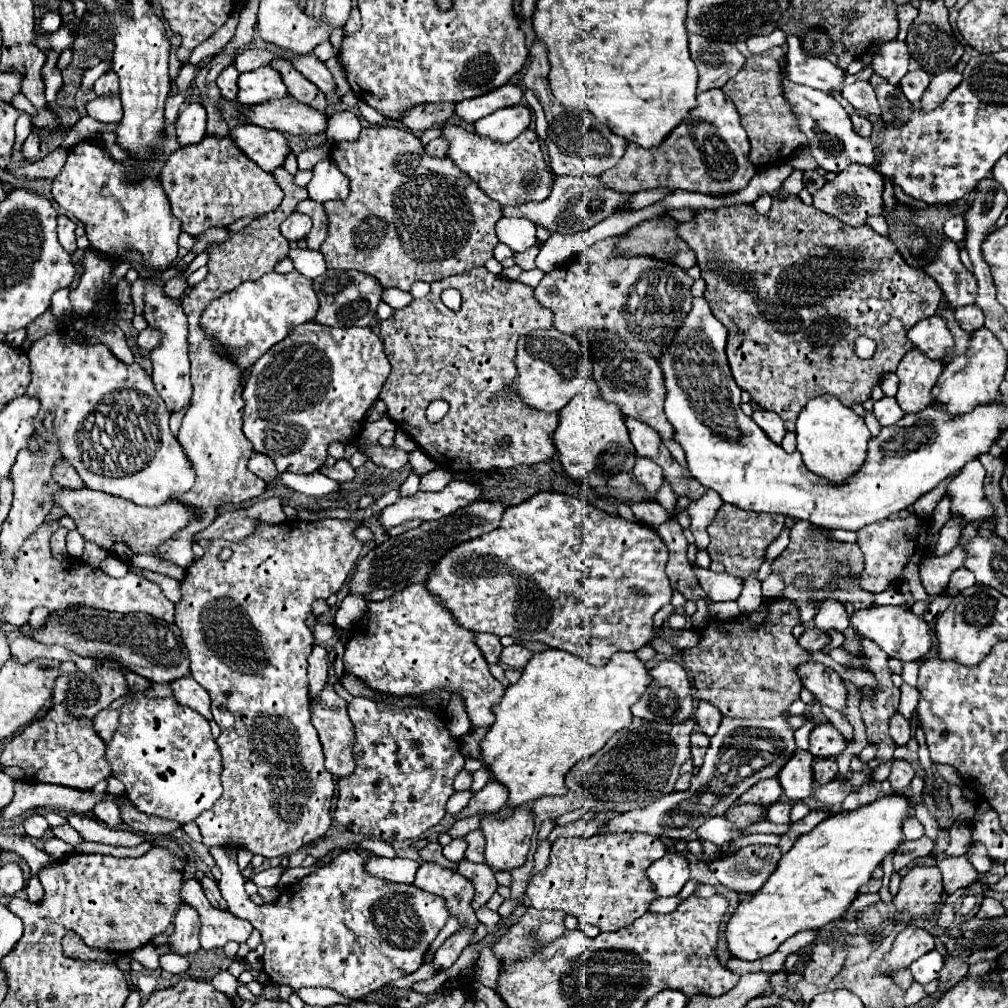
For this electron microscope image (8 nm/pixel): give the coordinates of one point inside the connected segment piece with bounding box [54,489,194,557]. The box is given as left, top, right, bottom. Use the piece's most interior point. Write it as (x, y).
(118, 525)

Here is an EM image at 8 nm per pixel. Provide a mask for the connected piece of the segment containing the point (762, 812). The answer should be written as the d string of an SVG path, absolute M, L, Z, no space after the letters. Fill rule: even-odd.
M736 805L730 811L726 811L724 815L738 831L744 831L750 823L758 823L762 819L766 819L766 809L764 807L756 807L756 805Z

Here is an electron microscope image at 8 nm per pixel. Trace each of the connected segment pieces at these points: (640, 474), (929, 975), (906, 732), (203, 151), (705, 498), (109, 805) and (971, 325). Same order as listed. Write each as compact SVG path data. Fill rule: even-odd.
M638 457L634 471L632 471L632 479L646 489L644 501L656 501L658 487L662 487L662 483L664 483L664 475L662 475L662 469L658 467L658 463L654 463L652 459Z
M930 951L930 953L922 955L910 967L910 971L914 975L914 981L920 983L920 985L926 985L926 983L934 981L938 977L938 971L942 969L942 963L944 963L944 959L938 951Z
M900 713L890 719L890 737L896 745L906 745L910 741L910 723Z
M206 135L200 143L174 151L160 173L160 183L172 213L182 223L182 231L192 237L202 235L210 227L228 227L252 213L266 215L274 211L284 197L274 175L262 171L248 159L230 135Z
M708 489L698 501L688 505L686 511L688 511L688 517L690 517L690 531L694 533L698 549L706 549L708 547L710 537L706 533L706 527L714 519L714 515L720 509L720 505L722 505L722 499L714 491L708 491Z
M100 799L100 801L94 805L92 813L94 813L102 823L106 823L108 827L120 827L120 825L122 825L120 811L118 811L116 803L110 801L110 799Z
M966 305L966 307L958 307L954 311L954 319L958 319L958 325L962 329L966 329L966 333L974 333L976 329L982 327L984 317L982 311L978 311L976 305Z

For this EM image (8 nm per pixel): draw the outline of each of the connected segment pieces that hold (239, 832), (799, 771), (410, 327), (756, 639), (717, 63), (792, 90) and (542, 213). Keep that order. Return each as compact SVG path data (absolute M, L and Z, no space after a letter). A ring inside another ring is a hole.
M286 519L284 523L278 525L266 525L258 523L254 533L246 537L244 541L230 543L226 539L214 539L206 547L206 553L202 559L194 561L186 569L186 579L182 581L182 601L176 605L176 625L182 629L182 641L190 651L190 671L192 677L208 691L212 699L212 713L214 721L220 725L222 733L216 739L222 759L224 759L224 771L222 771L222 787L224 793L214 803L214 807L202 811L196 819L196 825L202 833L202 843L204 845L222 845L222 847L244 847L252 853L260 853L264 857L282 857L286 853L294 853L300 847L322 839L326 831L330 829L332 817L330 817L330 807L332 807L332 797L334 797L334 781L332 775L324 767L324 753L322 745L318 741L318 733L314 725L310 723L310 695L306 687L306 659L314 647L314 637L310 629L306 627L306 617L312 613L312 603L316 599L328 599L330 595L338 593L338 589L344 585L346 577L352 573L358 555L362 551L362 541L354 537L354 529L358 527L356 521L352 519L322 519L322 521L300 521L300 519ZM222 549L232 549L232 557L228 561L220 561L218 555Z
M798 749L792 755L792 759L786 763L786 767L782 767L782 771L778 773L780 785L786 797L790 797L792 801L802 801L812 795L812 785L814 785L812 763L814 755Z
M478 267L478 269L470 269L470 271L464 271L462 275L452 275L450 279L440 279L440 281L434 281L430 283L430 293L418 301L412 301L410 305L406 305L404 309L396 309L394 315L386 321L380 321L380 339L384 343L384 351L386 351L386 357L392 365L392 371L380 391L380 399L386 403L386 413L388 417L408 435L412 435L412 439L440 465L440 467L448 467L448 469L458 469L458 467L466 467L468 471L490 471L490 469L504 469L504 467L516 467L516 465L522 465L522 463L542 463L542 461L548 461L554 457L556 453L556 447L552 443L552 433L556 431L558 427L558 413L542 413L538 409L532 409L532 407L524 407L522 401L518 401L516 397L504 397L500 395L500 391L506 387L506 383L510 383L514 377L516 377L516 367L514 367L514 359L516 359L516 341L518 337L526 335L528 331L532 329L548 329L552 327L552 315L550 315L550 309L542 307L536 299L534 299L534 289L522 285L520 281L508 281L500 275L492 275L486 271L486 267ZM448 287L454 287L462 293L462 309L458 313L450 311L442 299L440 299L440 293ZM436 399L442 399L450 405L448 413L436 421L436 423L430 423L426 419L426 409L432 401Z
M788 597L764 599L758 611L750 615L738 615L732 621L710 621L704 629L700 629L698 645L680 651L684 667L694 679L696 697L700 701L714 703L714 707L718 707L720 713L726 717L768 719L788 711L802 689L802 681L798 679L796 669L802 663L810 661L810 653L802 649L792 635L792 629L800 623L802 621L798 615L798 607L794 607L794 601L790 601Z
M690 35L690 55L700 73L698 91L724 87L724 83L732 79L746 61L734 45L718 43L702 35Z
M780 75L782 83L784 83L784 95L792 107L792 111L798 117L800 129L806 133L808 141L810 141L810 151L814 155L814 159L820 163L820 167L824 171L832 171L832 173L840 173L844 167L848 167L850 163L862 163L868 167L876 167L876 145L854 133L850 117L846 115L846 111L842 109L842 105L830 97L824 91L816 91L804 85L794 85L786 79L786 75Z
M556 177L552 195L542 203L524 203L520 207L504 207L506 217L526 217L534 225L542 225L548 233L566 231L572 235L574 231L588 231L596 223L604 221L618 209L626 209L632 201L632 195L618 195L618 191L610 191L596 177L580 179L580 177Z

